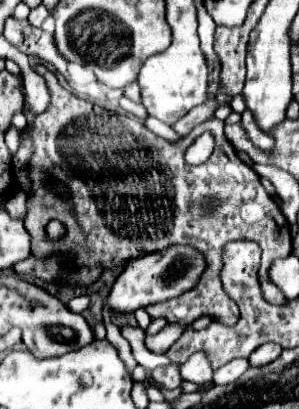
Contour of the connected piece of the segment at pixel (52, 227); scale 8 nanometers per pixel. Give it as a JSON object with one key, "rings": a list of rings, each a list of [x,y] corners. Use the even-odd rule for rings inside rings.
{"rings":[[[52,220],[52,222],[46,226],[46,238],[48,238],[48,240],[58,242],[58,240],[60,240],[60,238],[64,238],[64,236],[66,236],[66,228],[64,228],[64,224],[62,224],[62,222]]]}

